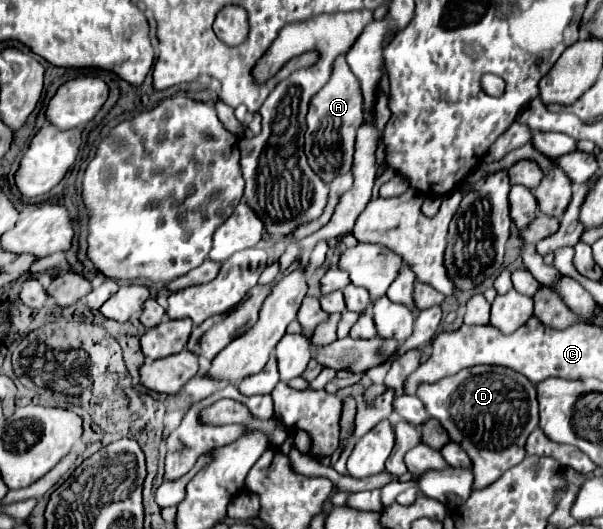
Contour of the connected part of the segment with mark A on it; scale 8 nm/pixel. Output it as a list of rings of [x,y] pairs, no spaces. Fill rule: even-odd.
[[[340,54],[334,60],[332,76],[324,84],[324,88],[320,88],[318,94],[312,96],[306,122],[308,122],[308,128],[306,128],[306,136],[304,136],[306,138],[304,152],[306,152],[310,168],[326,184],[330,184],[338,174],[350,172],[356,130],[362,124],[362,90],[358,86],[358,78],[354,78],[350,66],[346,66],[344,54]]]

